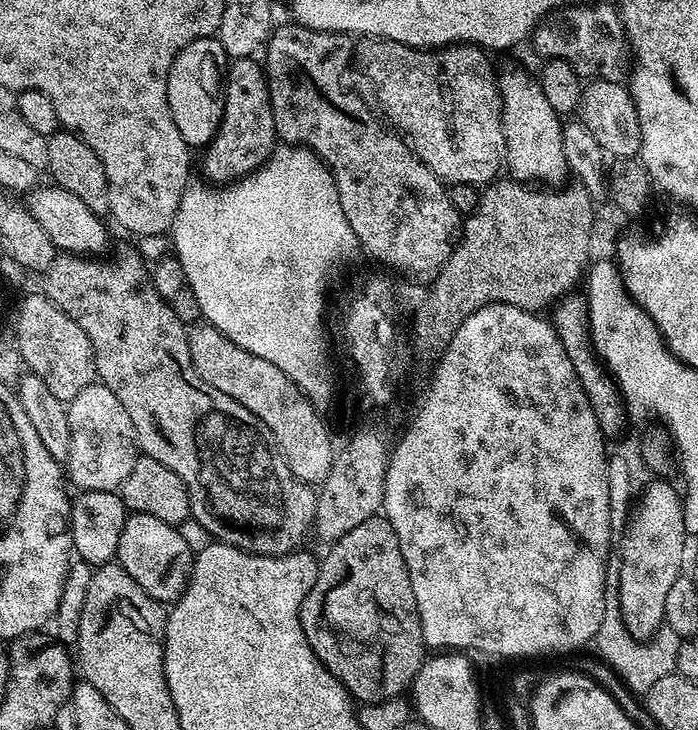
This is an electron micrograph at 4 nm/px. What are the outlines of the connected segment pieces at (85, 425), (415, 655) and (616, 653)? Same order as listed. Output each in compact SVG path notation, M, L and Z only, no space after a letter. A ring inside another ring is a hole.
M94 382L86 386L66 404L68 413L68 422L66 431L68 431L68 464L66 460L66 480L73 489L80 492L115 492L126 482L126 474L134 466L138 449L136 446L136 436L132 433L132 423L130 414L126 414L126 406L114 398L112 391L104 384Z
M377 514L371 516L366 522L354 526L354 530L350 530L350 534L342 534L342 538L331 541L329 548L332 549L325 554L324 560L322 556L319 561L314 586L304 594L304 601L300 607L302 630L306 634L310 650L314 650L316 657L323 662L326 670L330 670L330 674L334 674L334 678L338 678L344 683L353 701L359 702L361 705L377 704L383 700L389 700L391 696L401 695L411 685L413 678L418 674L420 665L424 663L426 645L418 618L418 606L414 602L414 586L410 586L410 574L406 570L406 562L402 558L402 550L398 546L398 534L394 534L394 526L390 526L390 522L385 520L383 515Z
M606 566L606 576L603 579L603 602L603 616L598 630L595 631L592 647L595 648L601 660L608 664L632 691L643 694L654 682L671 675L671 663L664 662L663 656L650 645L638 642L636 640L638 638L625 623L620 608L620 569L615 566Z

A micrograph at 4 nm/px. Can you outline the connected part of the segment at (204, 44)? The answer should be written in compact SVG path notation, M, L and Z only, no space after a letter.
M203 36L187 44L174 58L168 75L168 105L178 134L193 149L211 144L222 122L226 57L219 39Z

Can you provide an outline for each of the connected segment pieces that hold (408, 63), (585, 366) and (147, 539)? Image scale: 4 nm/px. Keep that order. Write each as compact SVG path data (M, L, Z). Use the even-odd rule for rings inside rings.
M364 38L356 48L356 64L360 67L362 75L368 79L368 84L372 87L372 92L376 95L376 104L384 111L384 116L393 124L395 131L401 137L406 138L409 151L417 156L421 162L440 180L449 185L454 184L474 184L477 186L487 186L497 179L502 172L502 153L504 150L504 139L500 136L500 105L498 103L498 93L494 87L493 77L488 77L488 60L485 49L478 44L466 44L463 42L449 43L447 46L427 48L411 48L405 44L399 44L393 40L383 38Z
M568 298L561 299L555 305L557 306L556 320L554 319L556 337L560 339L560 344L564 347L569 362L572 363L572 369L576 372L576 378L580 381L580 389L584 392L589 407L592 408L600 433L606 438L611 438L611 436L618 435L626 424L623 404L625 401L622 399L622 393L616 381L612 379L607 367L592 347L592 332L588 328L587 303L583 299L566 299Z
M134 512L122 526L122 538L118 538L116 560L138 582L138 586L150 598L161 604L171 605L184 592L188 585L188 576L192 572L194 553L186 546L179 527L175 524L161 522L145 512Z

